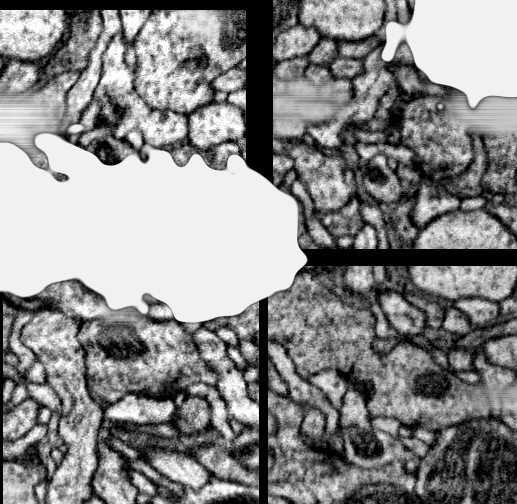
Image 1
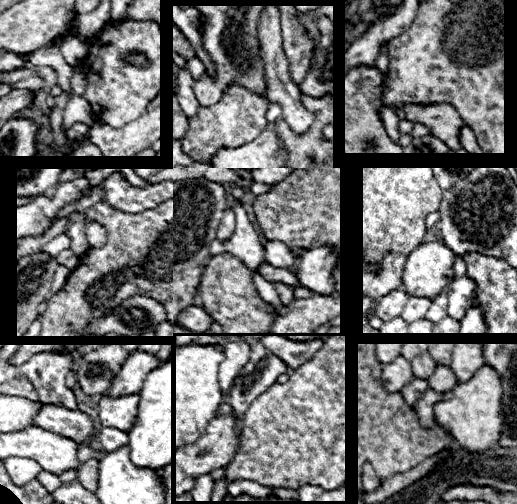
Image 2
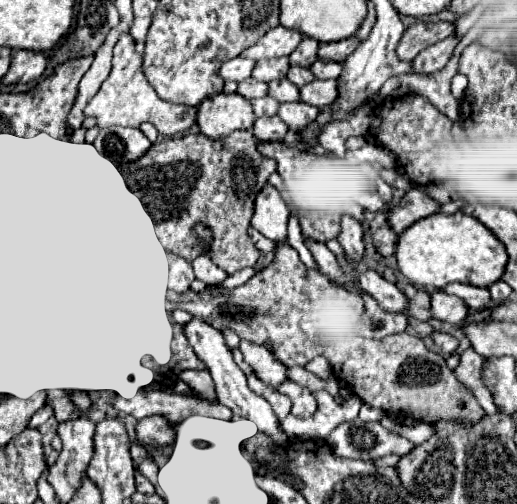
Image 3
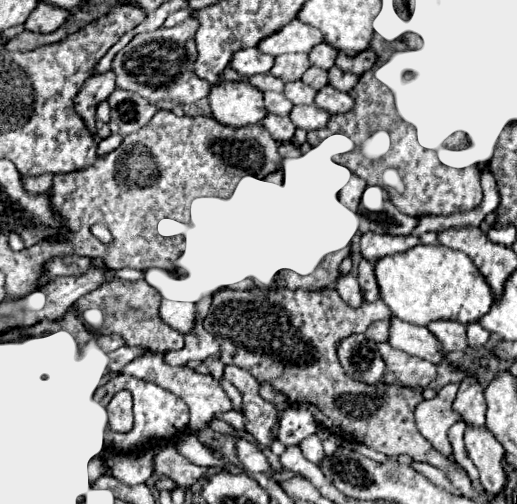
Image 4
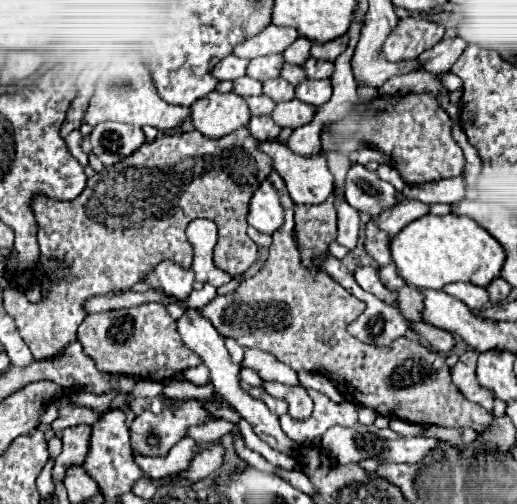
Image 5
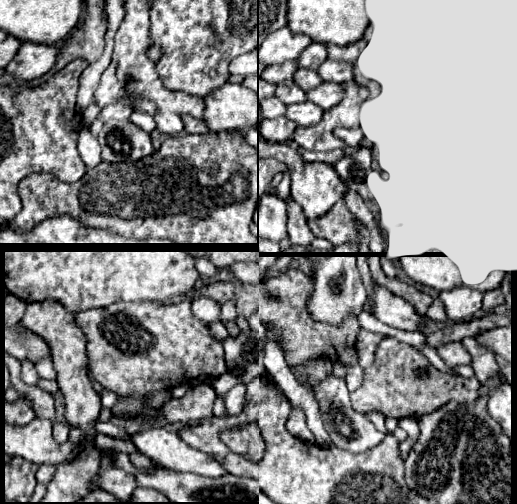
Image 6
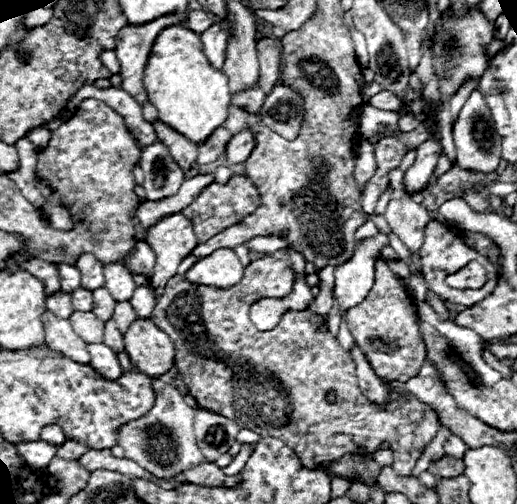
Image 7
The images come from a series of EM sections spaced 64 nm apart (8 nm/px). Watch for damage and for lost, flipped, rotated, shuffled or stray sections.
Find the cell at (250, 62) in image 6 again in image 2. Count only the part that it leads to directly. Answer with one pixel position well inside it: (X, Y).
(461, 292)

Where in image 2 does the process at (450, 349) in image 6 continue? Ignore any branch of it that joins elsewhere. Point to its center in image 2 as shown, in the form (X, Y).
(98, 368)

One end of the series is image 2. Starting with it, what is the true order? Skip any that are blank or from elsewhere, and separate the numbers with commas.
2, 4, 7, 5, 3, 1, 6

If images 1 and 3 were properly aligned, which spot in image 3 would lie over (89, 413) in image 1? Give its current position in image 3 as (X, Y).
(86, 404)

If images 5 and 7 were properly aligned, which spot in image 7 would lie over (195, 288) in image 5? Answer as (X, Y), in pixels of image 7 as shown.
(317, 296)

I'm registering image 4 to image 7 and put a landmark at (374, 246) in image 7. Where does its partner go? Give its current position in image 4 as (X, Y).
(199, 351)

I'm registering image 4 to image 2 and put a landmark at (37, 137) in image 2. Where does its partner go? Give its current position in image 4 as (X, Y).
(226, 482)

